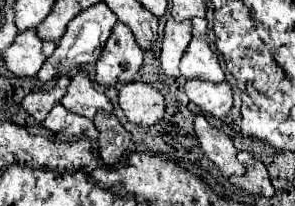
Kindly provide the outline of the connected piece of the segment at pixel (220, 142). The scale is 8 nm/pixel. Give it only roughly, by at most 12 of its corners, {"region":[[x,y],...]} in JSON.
{"region":[[204,115],[194,131],[206,157],[226,177],[244,175],[238,151],[224,131]]}

